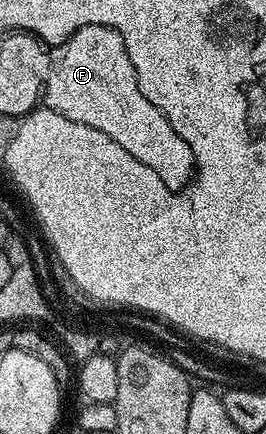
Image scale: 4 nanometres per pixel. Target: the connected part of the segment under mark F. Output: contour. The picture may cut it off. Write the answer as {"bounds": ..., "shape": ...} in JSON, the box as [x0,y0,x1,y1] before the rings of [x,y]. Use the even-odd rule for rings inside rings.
{"bounds":[42,23,195,192],"shape":[[[88,23],[79,27],[66,42],[53,46],[50,54],[49,77],[42,94],[47,110],[75,123],[90,125],[90,129],[98,129],[110,141],[118,141],[130,157],[154,169],[171,191],[180,192],[188,186],[195,166],[190,145],[182,141],[168,118],[142,97],[126,45],[114,28]]]}

